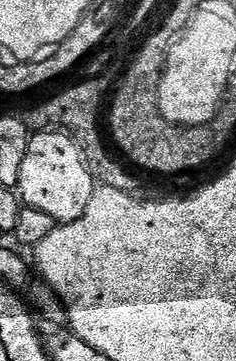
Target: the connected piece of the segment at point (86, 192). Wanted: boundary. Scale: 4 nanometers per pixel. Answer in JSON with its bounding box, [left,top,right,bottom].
[16,132,95,224]

